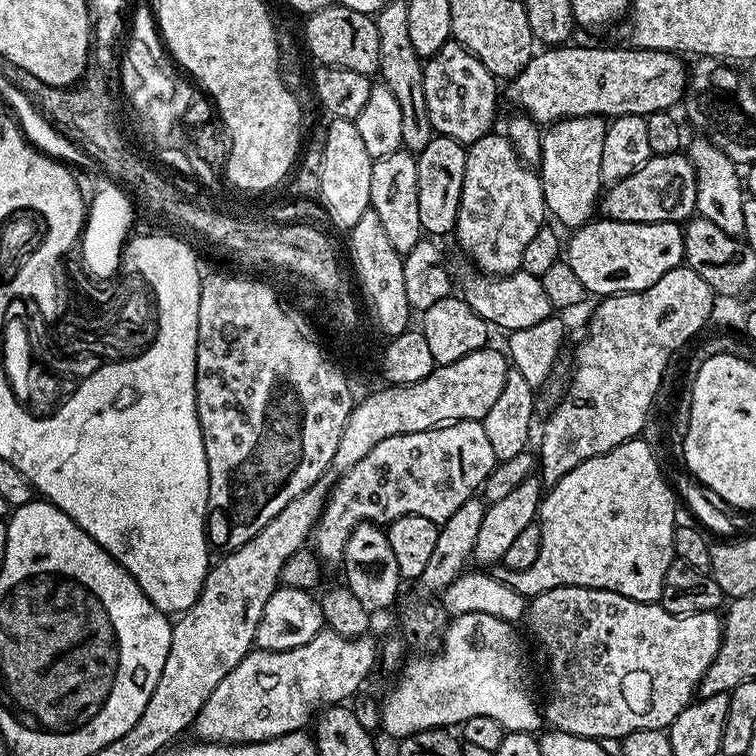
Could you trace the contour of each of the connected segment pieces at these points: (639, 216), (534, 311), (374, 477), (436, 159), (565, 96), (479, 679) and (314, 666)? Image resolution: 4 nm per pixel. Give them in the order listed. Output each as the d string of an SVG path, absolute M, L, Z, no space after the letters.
M683 151L665 156L653 156L641 164L638 171L622 178L617 184L607 185L602 199L598 204L598 212L601 217L617 220L618 222L634 222L635 224L661 224L667 220L673 222L687 222L693 219L696 212L696 199L698 198L698 186L694 166L688 161Z
M468 266L468 269L458 276L458 292L474 310L474 314L482 317L493 329L504 328L505 333L526 330L526 326L534 326L554 312L550 298L546 298L546 290L542 290L539 276L519 270L509 276L490 276L478 274L475 267Z
M455 420L452 424L442 424L439 428L422 430L414 434L402 434L394 438L386 438L386 442L378 442L358 466L339 477L337 484L331 485L324 509L316 519L316 527L310 537L311 547L321 561L343 561L346 538L359 524L379 524L387 526L393 520L418 514L422 518L430 518L435 524L443 524L462 502L473 499L483 489L484 480L491 474L498 461L490 442L486 438L486 430L479 420Z
M433 135L432 141L416 156L418 166L418 222L429 237L441 238L455 233L456 219L462 198L462 186L466 178L465 145L454 138Z
M553 45L537 51L522 71L509 79L507 98L536 123L547 126L566 117L601 115L605 118L617 116L642 116L669 111L683 101L688 86L688 66L677 53L658 51L653 48L625 46L574 46Z
M471 612L449 619L447 624L438 650L431 654L416 654L413 660L411 657L399 669L395 677L396 685L385 698L384 709L380 712L385 730L395 738L403 738L431 728L451 729L463 725L466 718L489 716L495 718L507 731L539 733L542 708L539 703L536 705L536 696L531 686L524 681L524 644L519 634L512 629L515 628L513 621L503 620L494 614Z
M325 630L318 633L306 646L294 646L294 650L281 652L249 652L218 686L214 694L206 698L206 706L198 714L194 725L199 739L214 744L261 744L263 740L273 740L291 732L299 732L304 723L311 721L321 711L322 706L340 706L359 690L364 679L378 664L378 644L371 640L371 635L339 636L337 632Z

